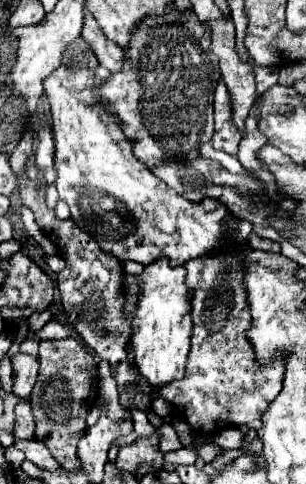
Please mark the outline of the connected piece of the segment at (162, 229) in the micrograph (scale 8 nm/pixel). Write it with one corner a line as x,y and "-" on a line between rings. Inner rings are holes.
78,36
64,50
60,68
44,80
44,94
48,98
52,110
52,124
54,124
54,144
56,144
54,162
58,168
56,188
60,200
64,200
70,206
74,222
82,230
88,230
88,234
92,234
92,238
100,242
100,248
110,250
110,254
114,254
122,262
134,260
140,264
150,264
156,258
168,258
174,266
182,266
192,258
200,258
212,252
226,238
224,222
216,214
220,202
214,198
204,198
202,202
184,200
134,156
132,152
134,140
124,134
120,126
120,118
116,114
110,114
108,108
96,98
96,94
92,94
96,86
94,70
98,68
98,64
100,62
92,52
92,48
88,48
84,38
-
112,214
122,218
120,226
112,226
112,222
106,220
106,216

